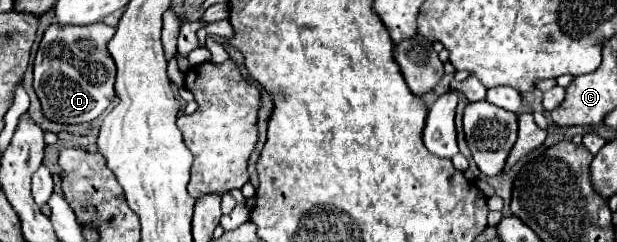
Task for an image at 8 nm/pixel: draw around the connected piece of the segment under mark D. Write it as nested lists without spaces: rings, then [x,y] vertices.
[[[54,23],[46,29],[34,61],[34,89],[36,89],[36,95],[40,97],[46,119],[54,123],[64,123],[64,125],[90,123],[108,109],[108,105],[114,99],[114,79],[116,79],[114,59],[106,49],[112,35],[114,35],[114,27],[104,23],[92,23],[84,27]]]

